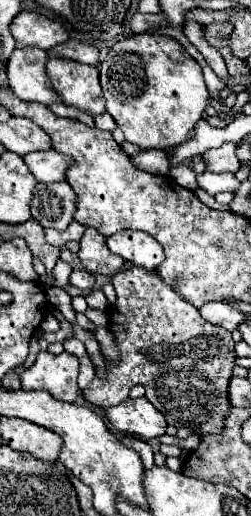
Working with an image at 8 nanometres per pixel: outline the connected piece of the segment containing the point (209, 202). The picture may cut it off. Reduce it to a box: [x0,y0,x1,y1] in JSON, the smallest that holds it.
[196,190,230,212]

